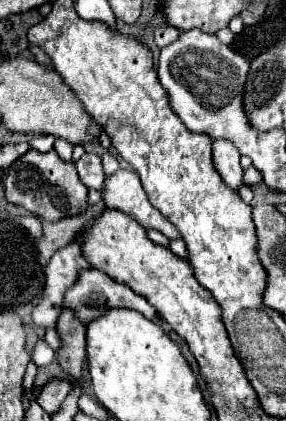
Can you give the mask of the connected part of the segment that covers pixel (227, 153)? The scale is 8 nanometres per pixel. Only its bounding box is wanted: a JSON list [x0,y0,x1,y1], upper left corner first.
[213,140,247,192]

